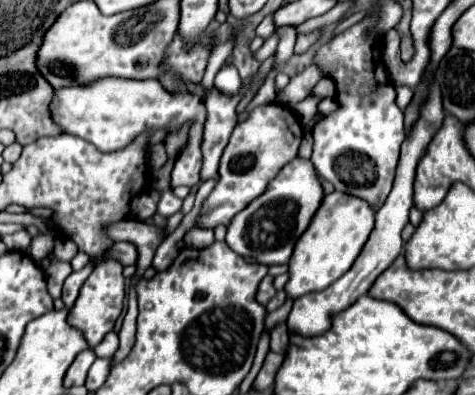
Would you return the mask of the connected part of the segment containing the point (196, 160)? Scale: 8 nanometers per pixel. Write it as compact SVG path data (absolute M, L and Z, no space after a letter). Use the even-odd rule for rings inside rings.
M101 78L89 86L71 86L61 88L55 92L51 102L51 114L55 122L73 136L79 136L91 142L101 152L121 150L135 136L143 132L165 130L167 134L175 134L181 130L183 124L189 124L188 143L177 156L173 172L171 172L171 186L197 186L199 174L203 166L203 126L207 120L205 102L187 92L169 92L161 86L159 80L123 80L123 78Z

